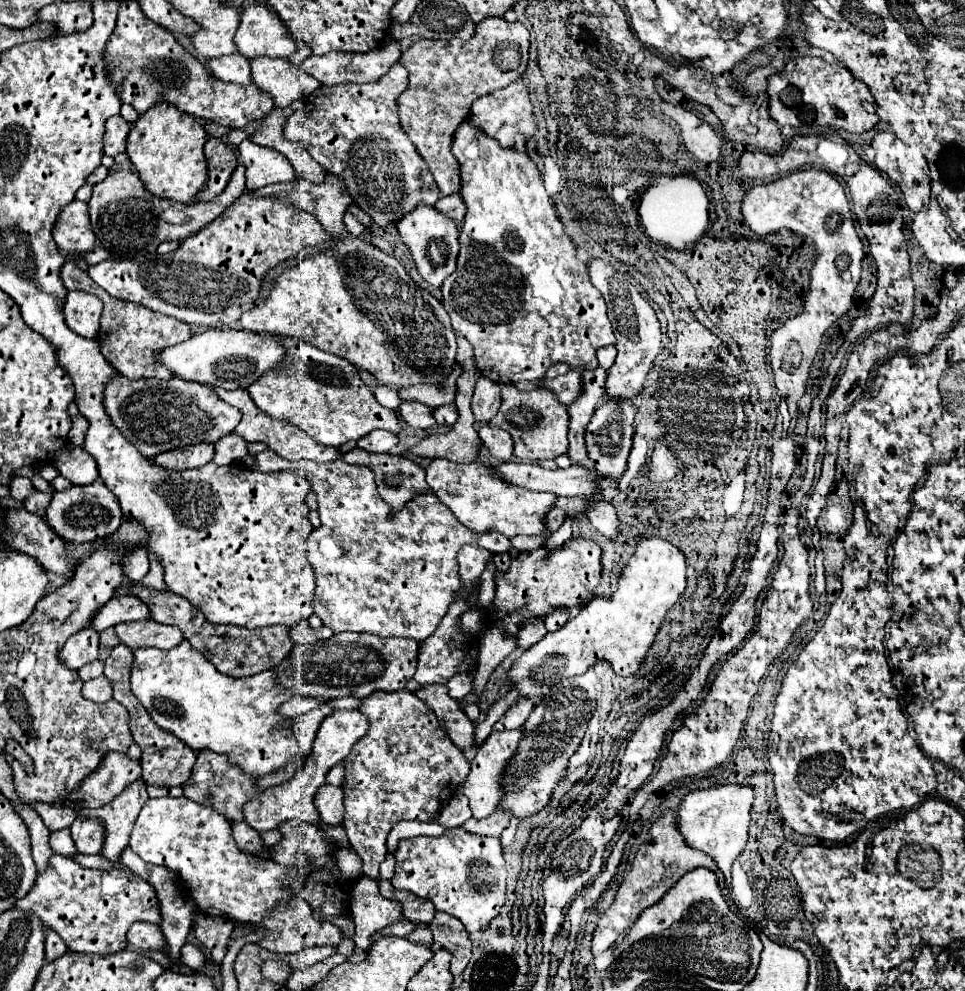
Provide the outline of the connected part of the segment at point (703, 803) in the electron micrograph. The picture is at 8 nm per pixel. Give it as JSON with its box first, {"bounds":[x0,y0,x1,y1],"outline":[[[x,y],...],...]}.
{"bounds":[679,784,755,880],"outline":[[[723,784],[707,790],[693,790],[689,792],[679,810],[679,830],[685,838],[685,842],[697,850],[703,850],[711,854],[719,866],[721,872],[725,872],[725,880],[731,880],[731,864],[733,860],[743,852],[747,844],[747,832],[751,822],[751,804],[753,804],[755,792],[751,786],[739,786],[739,784]]]}

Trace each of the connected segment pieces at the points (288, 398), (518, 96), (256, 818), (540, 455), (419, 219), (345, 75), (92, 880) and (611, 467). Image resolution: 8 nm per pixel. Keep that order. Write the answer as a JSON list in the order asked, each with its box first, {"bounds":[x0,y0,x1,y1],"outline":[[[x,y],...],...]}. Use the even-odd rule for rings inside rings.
[{"bounds":[247,336,401,448],"outline":[[[291,336],[279,338],[287,350],[287,358],[277,370],[267,372],[247,388],[253,402],[265,414],[291,422],[305,430],[315,442],[335,448],[349,440],[359,440],[375,428],[399,434],[401,426],[397,412],[387,410],[375,400],[371,388],[363,384],[359,370],[351,362]]]},{"bounds":[469,80,537,148],"outline":[[[521,80],[509,84],[501,90],[495,90],[483,98],[477,98],[477,102],[471,108],[469,120],[475,128],[483,130],[489,138],[497,140],[503,148],[513,148],[519,138],[531,140],[537,134],[537,122],[533,116],[533,104],[529,100],[529,90]]]},{"bounds":[243,710,369,832],"outline":[[[335,710],[331,716],[327,716],[319,726],[311,756],[307,758],[305,766],[296,772],[288,782],[267,788],[257,798],[247,802],[243,806],[245,822],[259,832],[273,830],[281,822],[291,820],[291,818],[299,818],[305,822],[319,822],[319,812],[313,804],[313,796],[315,796],[317,788],[325,784],[325,776],[327,776],[329,768],[335,766],[337,762],[341,762],[351,752],[351,746],[357,742],[357,738],[363,738],[363,734],[367,734],[367,726],[369,726],[367,716],[363,716],[363,712],[359,712],[359,710]]]},{"bounds":[489,386,569,460],"outline":[[[501,386],[501,408],[489,422],[507,430],[515,440],[515,456],[521,460],[547,460],[567,452],[569,414],[567,408],[551,394],[551,390],[519,392],[515,386]]]},{"bounds":[399,206,459,288],"outline":[[[415,206],[411,214],[405,214],[399,224],[399,236],[409,246],[411,256],[415,260],[415,266],[419,274],[435,288],[443,284],[443,280],[455,270],[457,254],[459,254],[459,224],[455,224],[451,218],[441,214],[435,206]]]},{"bounds":[301,38,401,86],"outline":[[[391,38],[385,44],[377,46],[375,50],[363,54],[331,51],[323,56],[309,56],[301,68],[311,76],[315,76],[321,85],[332,86],[347,82],[363,84],[363,82],[375,82],[383,74],[387,74],[387,70],[391,70],[391,66],[399,60],[399,56],[401,56],[401,44]]]},{"bounds":[17,854,161,956],"outline":[[[55,854],[49,864],[47,872],[37,876],[31,892],[17,902],[17,908],[35,912],[65,940],[71,952],[109,956],[127,948],[127,930],[135,922],[161,922],[153,886],[127,868],[115,868],[111,872],[87,870],[59,854]]]},{"bounds":[585,396,635,476],"outline":[[[605,396],[605,402],[603,406],[599,406],[593,414],[593,418],[589,420],[587,428],[585,428],[585,446],[587,446],[587,454],[589,454],[589,460],[595,462],[595,468],[603,474],[613,474],[613,476],[621,476],[625,470],[627,470],[627,456],[629,456],[629,450],[631,450],[631,442],[633,442],[633,420],[635,420],[635,404],[633,402],[607,402],[607,396]]]}]

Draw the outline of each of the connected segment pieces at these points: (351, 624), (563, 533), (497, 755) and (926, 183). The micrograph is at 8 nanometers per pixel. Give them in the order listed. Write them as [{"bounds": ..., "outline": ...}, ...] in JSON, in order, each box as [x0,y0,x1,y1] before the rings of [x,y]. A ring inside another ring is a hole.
[{"bounds":[255,448,511,642],"outline":[[[267,448],[255,456],[255,468],[261,472],[287,468],[303,470],[313,492],[317,494],[321,526],[313,528],[307,536],[305,552],[317,580],[313,610],[333,632],[371,632],[381,638],[401,636],[423,642],[435,632],[437,624],[447,614],[449,604],[455,600],[455,592],[463,586],[457,566],[459,548],[465,544],[477,544],[487,548],[491,554],[503,554],[511,550],[509,538],[499,532],[475,534],[467,530],[433,492],[417,496],[403,510],[391,514],[391,508],[377,494],[373,472],[367,466],[351,466],[341,458],[325,464],[311,460],[289,462]]]},{"bounds":[543,520,571,550],"outline":[[[567,520],[557,532],[553,532],[553,534],[543,542],[543,546],[545,546],[547,550],[557,550],[557,548],[561,548],[569,538],[571,538],[571,520]]]},{"bounds":[461,730,523,818],"outline":[[[505,730],[505,732],[493,732],[475,752],[473,760],[471,760],[471,770],[465,778],[465,782],[461,784],[461,792],[469,798],[471,810],[473,810],[473,818],[487,818],[489,814],[493,814],[503,798],[501,792],[501,778],[503,778],[503,770],[507,766],[507,762],[513,758],[517,744],[521,740],[523,732],[521,730]]]},{"bounds":[871,132,931,212],"outline":[[[877,132],[871,146],[875,148],[875,166],[879,172],[883,172],[893,184],[897,184],[905,196],[905,202],[911,212],[921,212],[929,204],[929,194],[931,194],[931,176],[927,168],[925,156],[917,148],[909,148],[903,144],[895,134],[891,132]]]}]

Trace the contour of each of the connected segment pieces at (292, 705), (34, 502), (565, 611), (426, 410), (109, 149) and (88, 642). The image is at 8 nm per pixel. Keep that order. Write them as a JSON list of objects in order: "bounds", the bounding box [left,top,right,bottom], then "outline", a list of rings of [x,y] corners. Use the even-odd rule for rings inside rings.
[{"bounds":[281,696,321,718],"outline":[[[295,696],[293,700],[289,700],[287,704],[283,704],[281,706],[281,714],[283,716],[289,716],[289,718],[297,718],[297,716],[301,716],[301,714],[305,714],[305,712],[309,712],[309,710],[313,710],[313,708],[317,708],[321,702],[319,700],[315,700],[315,698],[303,698],[303,696]]]},{"bounds":[25,490,51,518],"outline":[[[35,490],[35,492],[31,494],[31,498],[27,500],[25,508],[27,508],[31,514],[37,514],[37,516],[45,518],[45,510],[47,510],[49,502],[51,502],[51,496],[49,496],[49,494],[41,494],[41,492]]]},{"bounds":[545,608,571,632],"outline":[[[553,608],[553,612],[545,616],[545,620],[549,620],[549,632],[559,630],[569,618],[571,618],[571,610],[569,608]]]},{"bounds":[399,402,437,430],"outline":[[[401,402],[399,416],[413,428],[427,430],[427,428],[437,426],[437,420],[433,418],[433,408],[421,402]]]},{"bounds":[105,116,131,156],"outline":[[[111,116],[105,124],[105,154],[107,156],[117,156],[125,152],[127,144],[127,134],[131,130],[131,124],[125,122],[121,116]]]},{"bounds":[61,628,99,670],"outline":[[[85,628],[77,634],[73,634],[67,644],[61,650],[61,660],[77,670],[93,660],[97,660],[97,650],[99,650],[99,634],[93,628]]]}]

